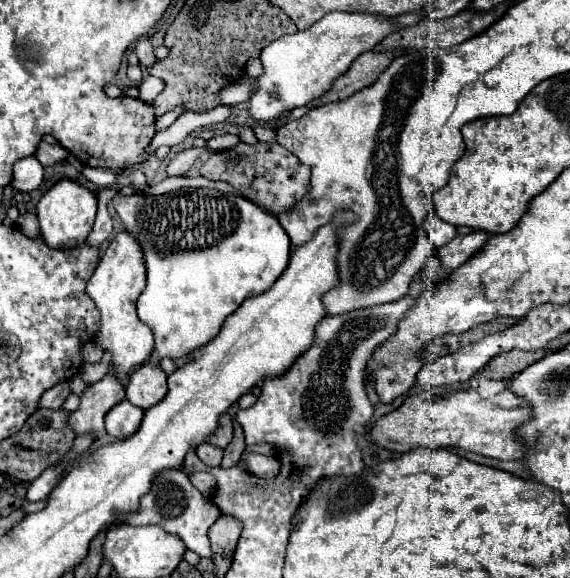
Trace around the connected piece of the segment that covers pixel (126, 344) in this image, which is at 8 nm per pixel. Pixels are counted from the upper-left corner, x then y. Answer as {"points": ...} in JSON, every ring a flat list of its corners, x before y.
{"points":[[123,230,111,240,95,274,87,282,87,294,95,300,101,312,101,330,95,342,105,352,113,354,111,358,113,372,121,382,125,382,133,368,141,366,153,350,153,332,145,324,141,324,135,306,139,294,145,288,145,278,147,270,143,264,143,250,139,248,139,240,135,240,135,236]]}

